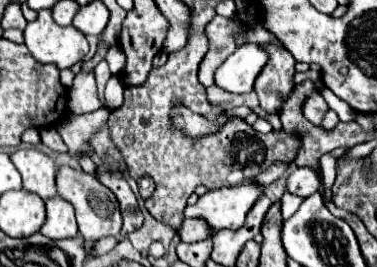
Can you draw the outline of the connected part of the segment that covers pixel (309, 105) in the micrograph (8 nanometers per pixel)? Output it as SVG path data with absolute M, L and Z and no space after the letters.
M318 91L310 93L310 95L306 97L304 105L302 105L304 117L306 117L310 123L314 123L314 125L318 125L318 123L324 119L326 111L328 111L328 103L324 101L324 97L322 97Z

